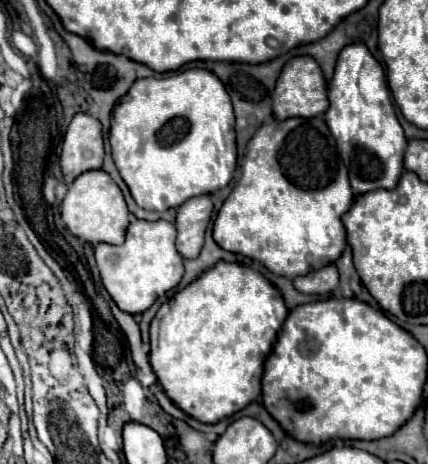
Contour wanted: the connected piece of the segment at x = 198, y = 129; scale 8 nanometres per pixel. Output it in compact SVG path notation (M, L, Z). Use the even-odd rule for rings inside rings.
M186 69L162 79L136 79L112 111L108 141L120 177L134 201L148 211L166 211L190 197L214 193L230 183L236 169L236 133L230 95L226 95L222 81L206 69Z

